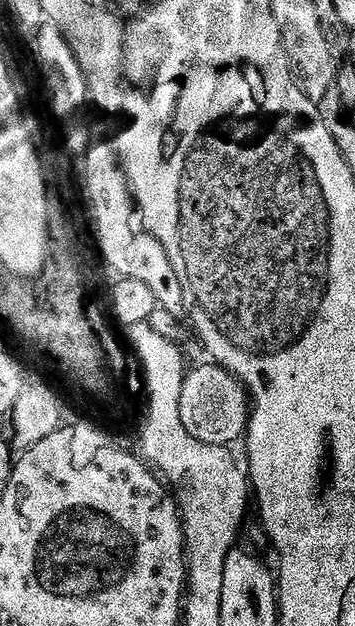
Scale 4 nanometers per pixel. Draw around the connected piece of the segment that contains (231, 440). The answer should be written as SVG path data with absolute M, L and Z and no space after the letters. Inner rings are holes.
M207 361L204 367L195 367L186 372L181 385L179 401L181 425L197 441L205 445L235 445L247 434L247 421L251 417L251 405L246 387L230 375L224 367Z

